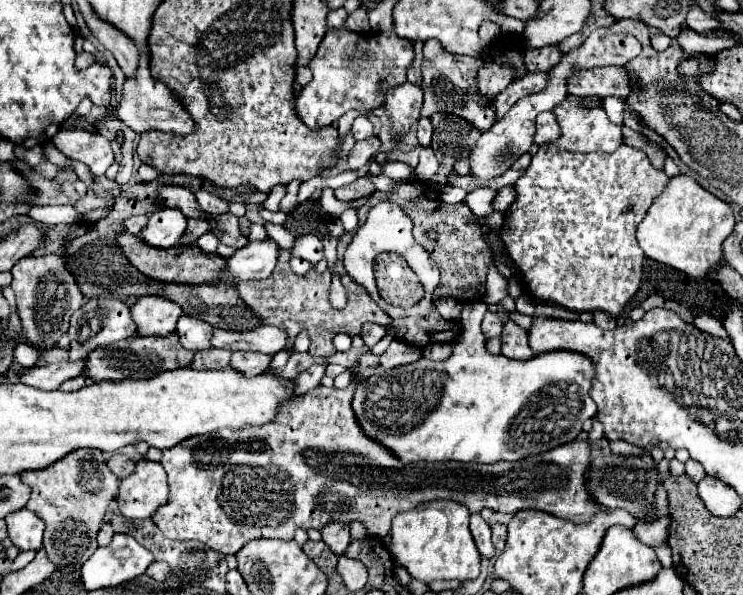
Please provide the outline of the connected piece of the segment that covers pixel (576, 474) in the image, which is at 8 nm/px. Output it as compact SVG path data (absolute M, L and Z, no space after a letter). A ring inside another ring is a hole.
M359 379L351 381L351 395L345 389L335 387L317 387L307 395L297 397L293 407L281 407L275 421L255 427L243 429L243 441L231 439L225 435L201 435L181 441L179 445L165 449L161 457L161 465L169 477L171 497L165 507L159 507L153 515L155 525L169 539L193 539L201 541L207 547L235 555L247 541L265 537L265 539L293 539L297 529L321 529L331 521L361 521L367 531L375 537L385 537L391 529L391 519L401 511L411 511L419 503L449 499L463 503L471 513L479 513L485 507L491 507L499 513L517 513L521 509L539 509L551 513L561 519L569 519L577 525L589 523L599 511L605 511L603 505L597 505L589 493L585 493L585 469L589 469L591 461L591 445L587 441L571 441L559 445L557 449L545 451L535 457L527 457L525 461L497 461L497 465L477 465L467 463L463 467L437 469L427 467L427 463L417 465L401 465L397 457L393 457L385 445L377 445L371 437L365 437L361 425L357 425L357 417L353 417L351 399L353 393L361 385ZM325 405L337 405L339 411L349 413L341 423L331 423L325 415Z

